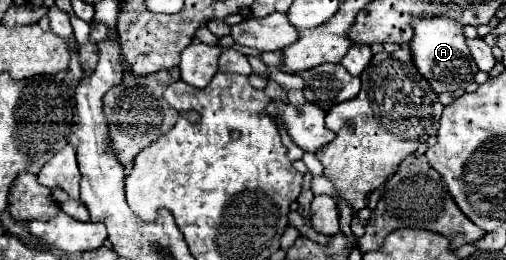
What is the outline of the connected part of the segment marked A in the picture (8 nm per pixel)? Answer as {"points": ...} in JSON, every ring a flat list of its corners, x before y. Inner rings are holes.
{"points":[[434,16,434,18,424,18,424,20,414,20,412,26,414,26,414,38,410,42,412,58,414,58,420,74,430,82,430,86,436,94,464,90,468,84,474,82,478,68,468,52,466,36,464,36,462,24,458,20]]}

